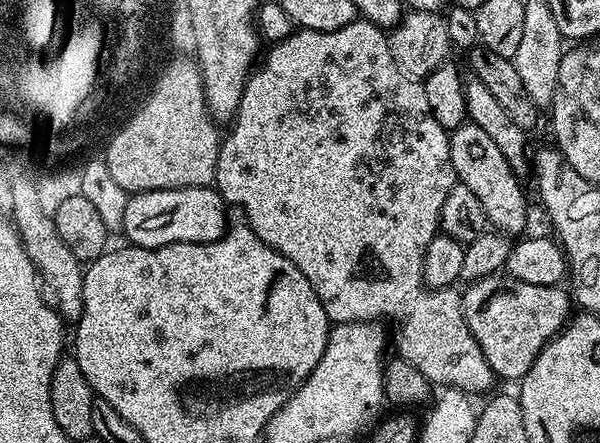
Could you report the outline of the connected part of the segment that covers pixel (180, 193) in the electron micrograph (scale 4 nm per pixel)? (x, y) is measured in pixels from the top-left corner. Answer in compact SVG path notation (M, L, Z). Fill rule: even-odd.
M216 186L143 191L130 198L123 213L123 235L134 247L166 247L176 243L210 243L227 230L227 204Z

